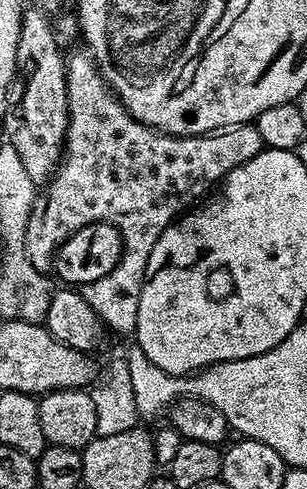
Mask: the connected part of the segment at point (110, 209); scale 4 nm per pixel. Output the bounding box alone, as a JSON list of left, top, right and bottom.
[26,52,264,334]

